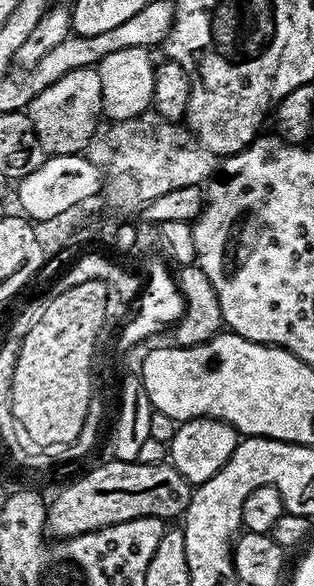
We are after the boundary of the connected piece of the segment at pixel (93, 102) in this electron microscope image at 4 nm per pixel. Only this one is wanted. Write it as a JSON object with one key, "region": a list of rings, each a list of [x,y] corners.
{"region":[[[79,68],[70,70],[70,74],[62,74],[58,82],[37,94],[30,105],[36,129],[44,137],[45,145],[56,154],[76,154],[84,150],[95,134],[103,112],[102,78],[96,68]]]}

